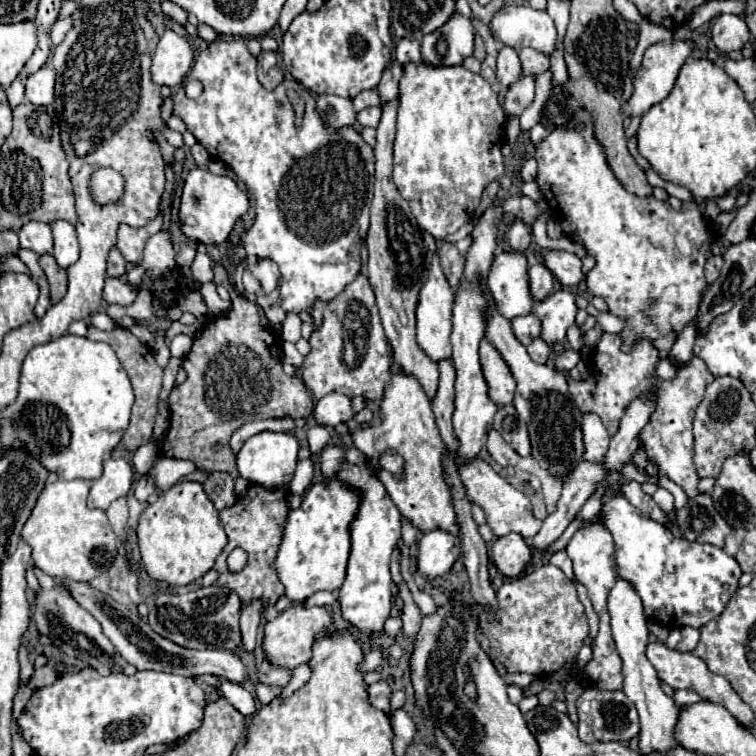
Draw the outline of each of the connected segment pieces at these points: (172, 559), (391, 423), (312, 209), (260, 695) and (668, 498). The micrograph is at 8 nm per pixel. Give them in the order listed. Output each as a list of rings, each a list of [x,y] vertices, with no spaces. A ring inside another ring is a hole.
[[[183,481],[183,483],[173,485],[169,491],[163,491],[155,503],[147,505],[147,509],[143,511],[143,515],[139,519],[137,543],[141,549],[143,565],[145,565],[151,579],[163,581],[169,585],[189,585],[195,579],[201,579],[213,567],[215,559],[219,557],[219,553],[227,545],[227,537],[225,537],[225,531],[221,529],[217,509],[213,507],[211,499],[205,495],[201,483]]]
[[[391,363],[391,381],[385,385],[385,395],[381,401],[381,421],[377,425],[373,423],[357,429],[353,433],[353,443],[367,457],[367,465],[385,485],[403,517],[407,517],[421,531],[445,529],[457,535],[453,501],[449,501],[449,485],[445,485],[445,473],[441,473],[441,449],[445,449],[445,443],[437,433],[431,401],[423,393],[415,375],[409,375]],[[389,449],[403,457],[403,477],[395,477],[393,473],[377,467],[379,457]]]
[[[217,39],[203,49],[187,75],[187,81],[199,79],[203,93],[197,99],[187,99],[185,89],[177,89],[173,95],[173,113],[181,117],[187,129],[195,135],[207,153],[229,165],[249,187],[249,193],[257,203],[257,219],[245,233],[241,243],[233,249],[235,261],[239,263],[247,255],[265,255],[273,259],[281,269],[279,283],[279,305],[283,311],[309,311],[315,299],[329,301],[361,269],[361,257],[353,255],[359,251],[369,229],[369,207],[373,199],[373,149],[361,139],[353,127],[325,129],[321,117],[315,111],[315,99],[295,79],[285,79],[273,91],[267,91],[255,75],[257,59],[247,51],[245,39]],[[293,89],[305,101],[305,113],[297,117],[287,91]]]
[[[257,683],[257,699],[259,699],[263,705],[267,705],[267,703],[269,703],[273,697],[277,697],[277,695],[281,695],[281,687],[273,689],[273,687],[267,687],[267,685]]]
[[[657,489],[655,493],[653,493],[653,499],[657,501],[657,505],[661,507],[661,509],[665,509],[665,513],[673,513],[675,509],[673,509],[673,495],[667,491],[667,489]]]

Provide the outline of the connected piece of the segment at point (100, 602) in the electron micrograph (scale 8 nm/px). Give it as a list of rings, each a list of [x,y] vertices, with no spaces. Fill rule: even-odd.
[[[63,579],[61,587],[67,589],[71,593],[71,597],[101,623],[103,633],[109,637],[109,641],[115,645],[115,649],[125,657],[127,663],[135,665],[139,671],[153,669],[153,671],[167,671],[167,673],[177,673],[177,675],[185,675],[185,677],[197,677],[197,675],[207,673],[207,675],[223,677],[223,679],[233,681],[233,683],[243,683],[247,679],[245,663],[237,655],[231,655],[229,651],[223,651],[223,649],[205,649],[205,651],[185,649],[185,647],[165,639],[165,637],[157,635],[149,627],[149,623],[137,613],[135,607],[129,607],[129,605],[123,605],[123,603],[111,599],[107,593],[97,591],[89,583]]]

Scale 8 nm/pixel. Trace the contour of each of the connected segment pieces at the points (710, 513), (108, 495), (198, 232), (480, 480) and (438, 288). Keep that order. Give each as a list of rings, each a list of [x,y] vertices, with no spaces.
[[[701,493],[695,499],[689,499],[685,509],[675,511],[673,519],[681,535],[689,541],[725,547],[725,539],[733,535],[733,529],[715,509],[715,503],[707,493]]]
[[[111,459],[103,461],[103,475],[91,483],[89,493],[89,507],[107,509],[115,499],[125,497],[133,481],[131,465],[125,459]]]
[[[193,169],[185,177],[181,207],[179,207],[179,223],[187,239],[199,241],[205,245],[223,243],[229,237],[235,221],[247,209],[249,209],[249,199],[233,179],[213,175],[211,171],[205,171],[205,169]]]
[[[477,459],[477,461],[473,461],[473,465],[469,465],[469,469],[465,469],[465,465],[461,465],[461,479],[465,481],[465,489],[469,493],[471,503],[477,503],[483,507],[483,511],[487,515],[487,523],[497,537],[503,537],[509,533],[519,533],[523,539],[529,539],[539,533],[541,521],[533,517],[529,497],[523,491],[515,489],[511,483],[507,483],[503,477],[499,477],[485,461]]]
[[[435,253],[433,259],[431,259],[431,269],[429,269],[427,281],[423,283],[423,287],[419,291],[419,299],[417,299],[417,343],[435,361],[439,361],[441,357],[451,357],[449,335],[451,335],[451,309],[453,309],[453,303],[455,303],[455,293],[449,287],[447,279],[441,271],[441,265],[439,265],[439,255]]]

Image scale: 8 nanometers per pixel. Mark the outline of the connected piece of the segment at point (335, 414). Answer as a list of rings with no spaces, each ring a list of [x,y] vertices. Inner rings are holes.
[[[329,393],[325,397],[321,397],[315,403],[313,415],[317,419],[319,425],[329,425],[335,427],[337,423],[345,423],[349,419],[353,419],[353,409],[351,409],[351,399],[341,395],[341,393]]]

